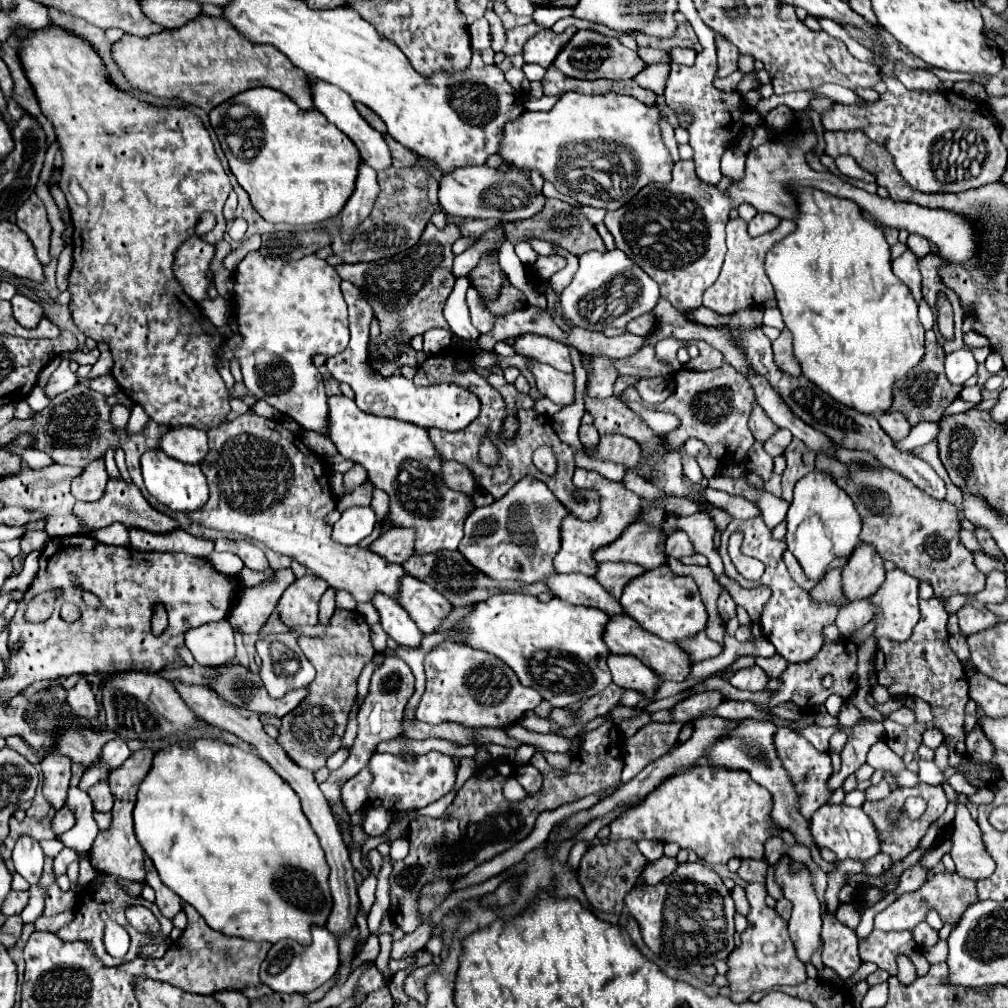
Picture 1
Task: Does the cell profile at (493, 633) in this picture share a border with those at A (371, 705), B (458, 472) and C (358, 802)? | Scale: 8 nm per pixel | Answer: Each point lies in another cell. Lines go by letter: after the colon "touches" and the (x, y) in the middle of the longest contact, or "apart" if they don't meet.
A: apart
B: apart
C: apart

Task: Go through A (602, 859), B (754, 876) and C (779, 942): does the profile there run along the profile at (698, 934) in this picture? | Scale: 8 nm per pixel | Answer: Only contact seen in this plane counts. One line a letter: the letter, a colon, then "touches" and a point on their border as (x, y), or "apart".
A: touches (625, 896)
B: apart
C: touches (731, 953)

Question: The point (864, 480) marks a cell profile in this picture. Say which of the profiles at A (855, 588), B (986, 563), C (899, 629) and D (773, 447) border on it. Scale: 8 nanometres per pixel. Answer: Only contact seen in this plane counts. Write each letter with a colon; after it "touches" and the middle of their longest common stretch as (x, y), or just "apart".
A: touches (874, 549)
B: touches (976, 566)
C: touches (907, 573)
D: apart

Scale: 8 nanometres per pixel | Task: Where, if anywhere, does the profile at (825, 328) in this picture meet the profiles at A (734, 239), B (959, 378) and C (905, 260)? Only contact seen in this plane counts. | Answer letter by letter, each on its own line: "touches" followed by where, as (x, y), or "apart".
A: touches (767, 253)
B: apart
C: touches (902, 282)

